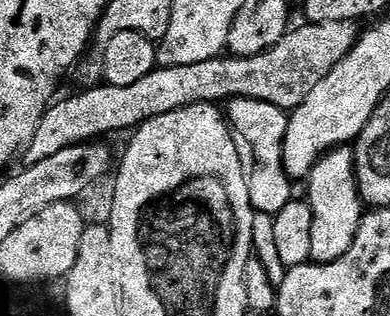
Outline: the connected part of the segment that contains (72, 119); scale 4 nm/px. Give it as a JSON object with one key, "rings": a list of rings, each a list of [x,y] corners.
{"rings":[[[308,22],[303,25],[297,30],[296,27],[289,29],[272,50],[258,56],[221,56],[206,60],[205,63],[157,67],[137,83],[124,88],[98,84],[62,102],[57,101],[40,118],[38,130],[23,151],[23,163],[38,163],[64,148],[105,137],[104,134],[133,131],[154,116],[165,115],[166,112],[199,102],[224,104],[233,98],[249,98],[274,104],[286,112],[297,110],[306,96],[314,92],[314,87],[321,80],[326,80],[332,69],[348,55],[350,48],[354,48],[358,37],[356,22]]]}

